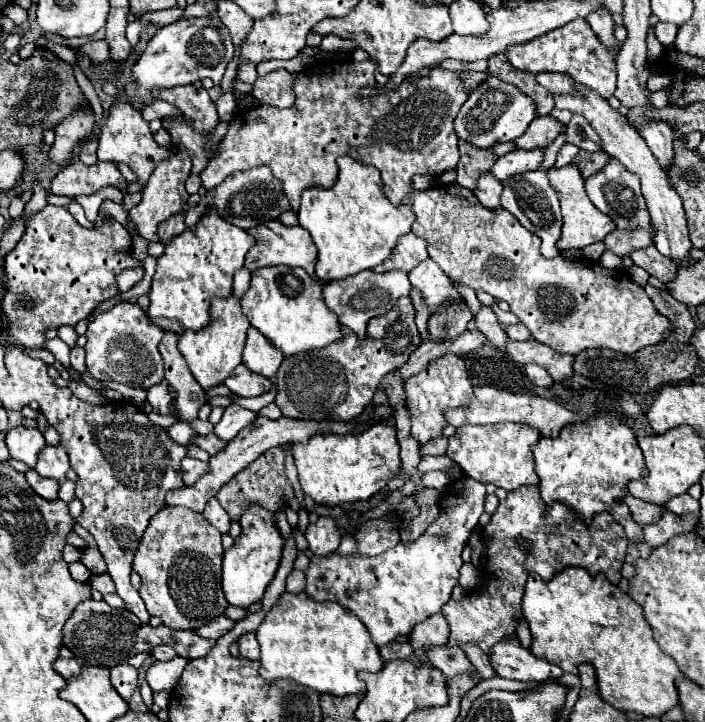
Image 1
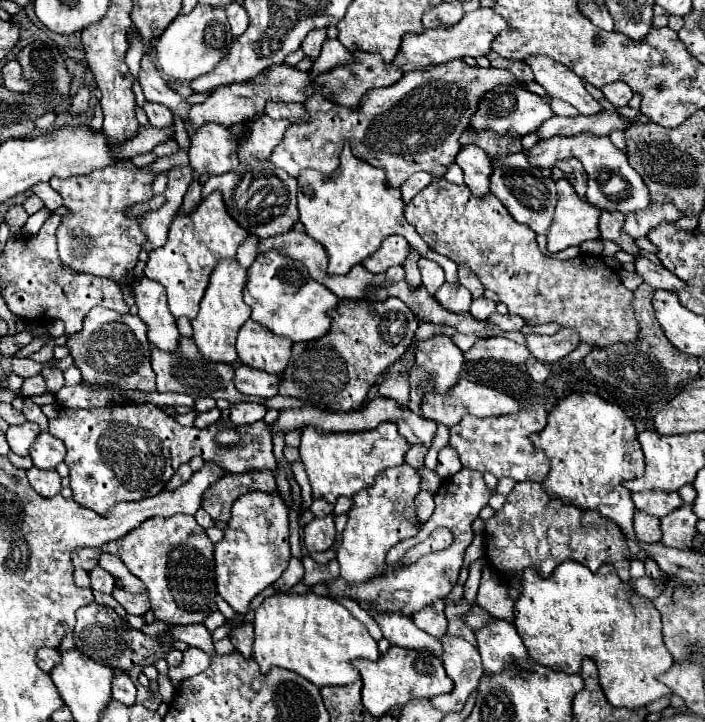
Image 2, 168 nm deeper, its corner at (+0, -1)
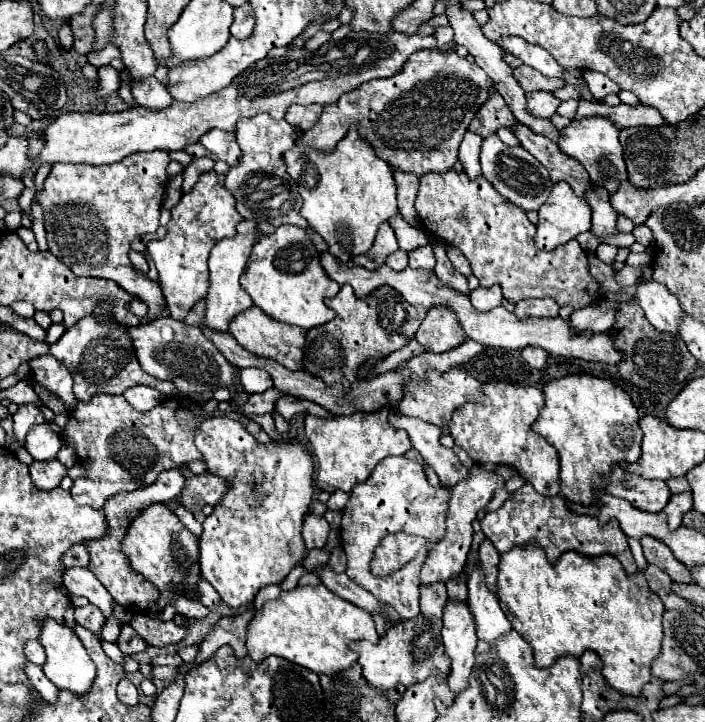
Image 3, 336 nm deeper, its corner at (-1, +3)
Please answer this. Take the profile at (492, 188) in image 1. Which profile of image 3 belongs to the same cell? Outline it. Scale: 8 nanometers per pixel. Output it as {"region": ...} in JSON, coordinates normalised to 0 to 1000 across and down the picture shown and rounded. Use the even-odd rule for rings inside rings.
{"region":[[[661,183],[658,194],[652,199],[652,224],[655,224],[655,230],[667,247],[681,244],[681,224],[678,224],[681,197],[684,197],[684,191],[678,186]]]}

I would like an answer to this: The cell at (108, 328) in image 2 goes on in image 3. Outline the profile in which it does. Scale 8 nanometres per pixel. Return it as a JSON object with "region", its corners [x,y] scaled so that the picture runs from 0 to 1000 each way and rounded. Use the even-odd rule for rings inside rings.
{"region":[[[130,438],[116,440],[108,452],[96,454],[94,463],[71,479],[71,490],[79,493],[88,504],[96,507],[105,524],[105,546],[113,557],[128,557],[130,548],[139,546],[176,546],[176,540],[207,532],[213,537],[221,537],[233,548],[244,546],[247,532],[238,526],[221,526],[213,518],[207,518],[187,485],[184,465],[179,457],[167,449],[142,449]]]}

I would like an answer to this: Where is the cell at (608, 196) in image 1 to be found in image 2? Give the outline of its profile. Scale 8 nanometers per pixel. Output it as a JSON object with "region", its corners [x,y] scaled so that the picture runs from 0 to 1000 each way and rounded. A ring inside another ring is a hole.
{"region":[[[821,186],[810,191],[779,191],[779,194],[765,194],[753,208],[745,211],[748,224],[756,233],[784,233],[790,222],[801,219],[818,219],[824,222],[833,244],[835,244],[835,260],[833,260],[833,280],[861,291],[872,294],[878,291],[881,296],[895,296],[904,291],[912,291],[921,283],[921,263],[912,252],[912,247],[892,230],[889,216],[878,213],[878,208],[870,202],[870,197],[861,188],[841,188],[841,186]]]}

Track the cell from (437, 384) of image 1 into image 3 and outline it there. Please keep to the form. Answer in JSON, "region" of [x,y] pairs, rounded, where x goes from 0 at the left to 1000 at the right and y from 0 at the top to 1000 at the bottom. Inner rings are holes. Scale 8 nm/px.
{"region":[[[616,424],[607,429],[607,435],[604,435],[601,446],[596,449],[587,468],[607,488],[633,488],[633,485],[655,476],[661,471],[661,463],[658,463],[644,429],[638,429],[633,424]]]}

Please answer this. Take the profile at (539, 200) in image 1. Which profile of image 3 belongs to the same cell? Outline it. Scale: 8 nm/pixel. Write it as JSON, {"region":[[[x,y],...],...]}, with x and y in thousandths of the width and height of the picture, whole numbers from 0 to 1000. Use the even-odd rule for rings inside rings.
{"region":[[[704,186],[689,188],[684,194],[684,211],[681,211],[681,230],[687,247],[726,283],[740,285],[743,291],[763,291],[774,277],[783,263],[783,249],[777,244],[777,235],[755,219],[740,202],[718,202]]]}

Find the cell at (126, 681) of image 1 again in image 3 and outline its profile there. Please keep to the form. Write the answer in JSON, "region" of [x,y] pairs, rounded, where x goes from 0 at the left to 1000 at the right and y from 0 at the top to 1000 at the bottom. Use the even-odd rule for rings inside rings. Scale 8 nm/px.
{"region":[[[182,939],[170,942],[170,947],[167,947],[167,967],[179,978],[193,978],[196,975],[196,956]]]}

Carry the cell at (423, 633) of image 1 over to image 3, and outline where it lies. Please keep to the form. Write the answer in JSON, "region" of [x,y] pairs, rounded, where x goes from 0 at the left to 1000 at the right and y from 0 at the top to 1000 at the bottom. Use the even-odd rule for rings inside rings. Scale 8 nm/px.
{"region":[[[630,806],[616,809],[599,809],[596,812],[596,848],[607,853],[627,853],[627,845],[633,839],[633,812]]]}

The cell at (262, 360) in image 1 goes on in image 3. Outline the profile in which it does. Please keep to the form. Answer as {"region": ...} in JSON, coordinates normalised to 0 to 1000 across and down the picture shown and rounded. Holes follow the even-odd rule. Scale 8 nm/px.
{"region":[[[355,424],[343,435],[335,435],[335,440],[326,443],[323,460],[357,490],[386,496],[397,501],[403,510],[420,515],[431,512],[431,476],[434,476],[434,457],[426,452],[403,449],[403,446],[386,446],[389,440],[380,440],[366,424]]]}

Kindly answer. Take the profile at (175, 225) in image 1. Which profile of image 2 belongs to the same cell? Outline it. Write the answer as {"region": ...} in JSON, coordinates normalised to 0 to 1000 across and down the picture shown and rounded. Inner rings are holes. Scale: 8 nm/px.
{"region":[[[279,249],[268,258],[260,280],[271,280],[271,288],[279,288],[282,285],[282,280],[285,280],[285,255]]]}

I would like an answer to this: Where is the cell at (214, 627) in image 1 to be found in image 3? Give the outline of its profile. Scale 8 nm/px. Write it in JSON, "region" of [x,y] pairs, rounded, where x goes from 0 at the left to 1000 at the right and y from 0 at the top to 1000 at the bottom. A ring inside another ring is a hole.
{"region":[[[190,850],[182,864],[204,884],[204,889],[210,889],[210,895],[221,898],[250,892],[264,881],[261,867],[250,867],[247,861],[227,861],[207,850]]]}

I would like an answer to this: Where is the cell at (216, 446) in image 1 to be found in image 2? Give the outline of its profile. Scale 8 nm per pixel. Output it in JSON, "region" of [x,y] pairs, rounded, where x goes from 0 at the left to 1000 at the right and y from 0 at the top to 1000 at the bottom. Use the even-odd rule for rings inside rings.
{"region":[[[155,560],[121,568],[87,565],[84,576],[70,582],[70,598],[95,618],[92,643],[98,645],[104,693],[143,715],[169,695],[203,693],[226,684],[248,651],[274,632],[285,632],[296,640],[316,640],[322,654],[393,648],[384,607],[373,607],[373,612],[359,609],[362,601],[373,601],[373,596],[379,596],[373,582],[362,590],[340,590],[336,598],[342,615],[336,612],[330,618],[316,618],[305,609],[313,590],[319,590],[319,584],[308,584],[291,596],[277,590],[262,593],[217,560]]]}

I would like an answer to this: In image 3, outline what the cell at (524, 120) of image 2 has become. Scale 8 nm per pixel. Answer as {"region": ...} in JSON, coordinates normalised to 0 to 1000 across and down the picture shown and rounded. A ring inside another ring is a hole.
{"region":[[[752,127],[749,130],[749,150],[755,158],[766,163],[783,163],[789,158],[794,139],[783,127]]]}

